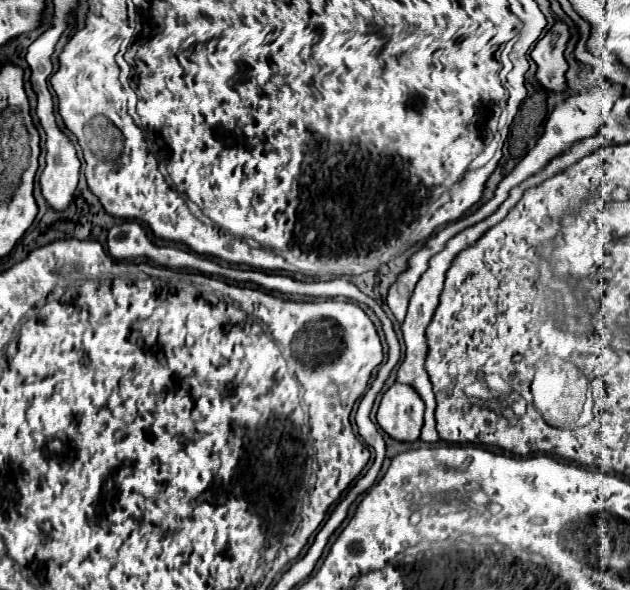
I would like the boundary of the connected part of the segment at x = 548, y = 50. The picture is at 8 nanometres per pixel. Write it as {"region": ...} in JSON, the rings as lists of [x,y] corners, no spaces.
{"region":[[[555,24],[553,30],[549,30],[531,50],[531,58],[537,64],[537,72],[535,72],[537,82],[555,94],[567,90],[567,84],[565,84],[567,62],[563,58],[567,40],[569,40],[567,26]]]}

